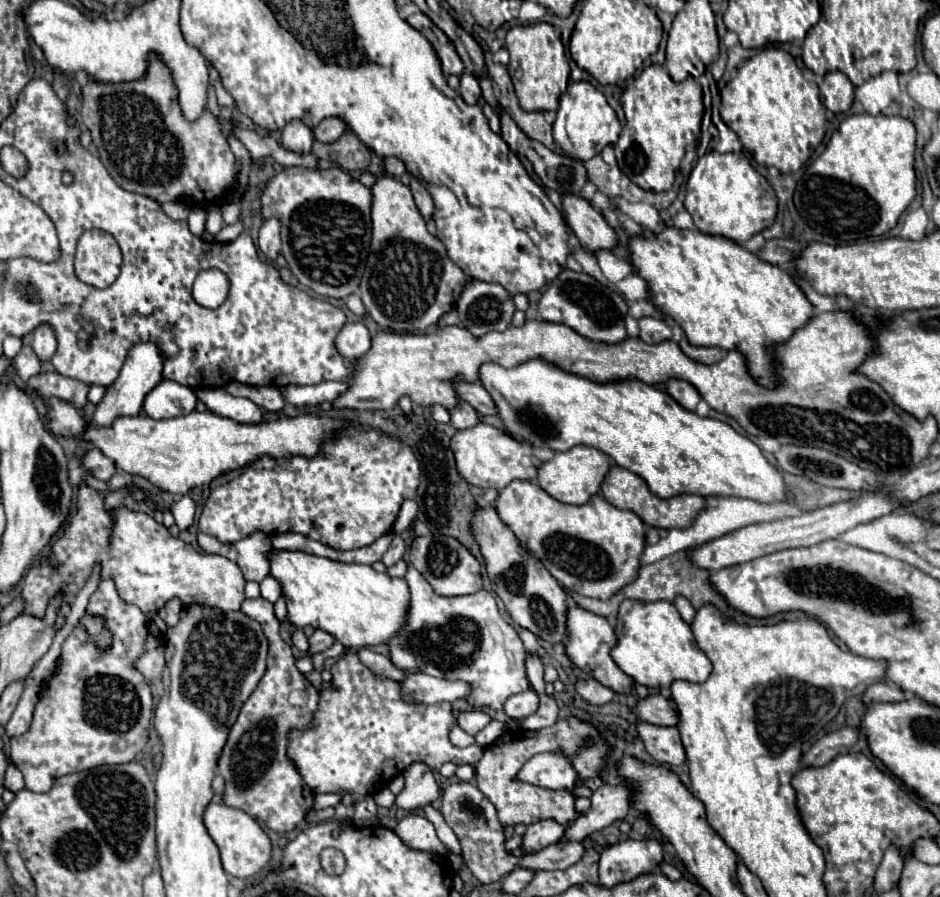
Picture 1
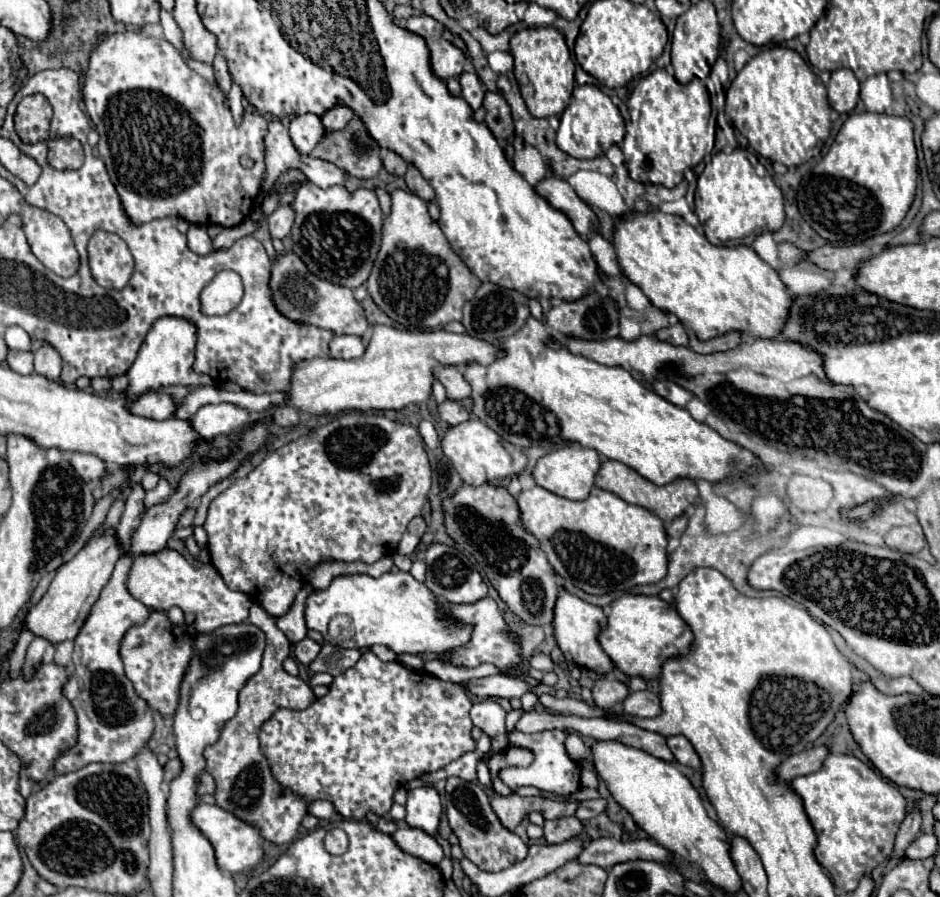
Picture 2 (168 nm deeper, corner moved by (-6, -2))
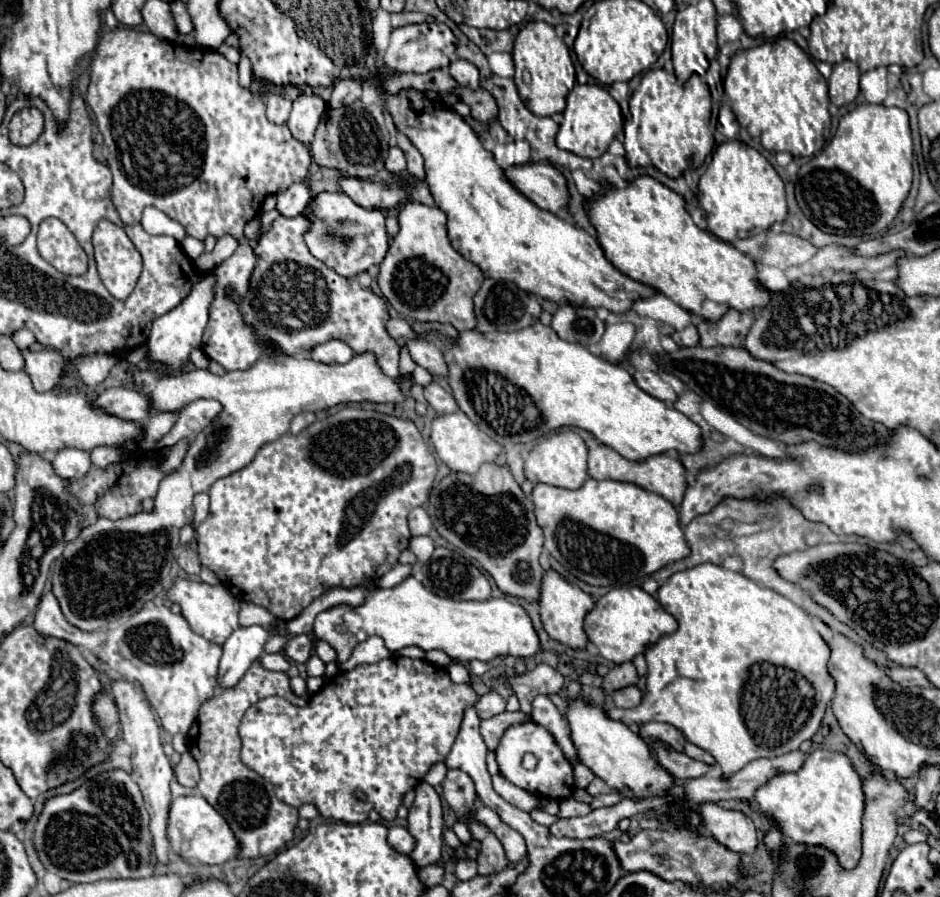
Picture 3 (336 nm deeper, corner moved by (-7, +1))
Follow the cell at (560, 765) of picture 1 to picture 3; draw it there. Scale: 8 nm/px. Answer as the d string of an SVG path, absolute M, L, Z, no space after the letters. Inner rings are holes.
M524 723L516 727L508 727L506 733L500 739L500 745L496 749L496 761L500 765L500 773L514 785L530 791L532 795L538 797L548 797L554 801L562 801L566 797L574 795L574 775L572 775L572 765L564 757L562 749L556 745L556 739L552 733L536 723ZM532 753L538 759L538 765L534 771L526 771L522 767L522 755Z

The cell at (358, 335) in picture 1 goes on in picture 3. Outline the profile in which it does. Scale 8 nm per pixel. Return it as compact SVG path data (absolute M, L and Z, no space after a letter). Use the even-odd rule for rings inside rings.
M330 339L326 343L316 345L310 353L310 359L320 361L320 363L346 363L352 359L352 355L354 351L350 349L348 343L340 339Z

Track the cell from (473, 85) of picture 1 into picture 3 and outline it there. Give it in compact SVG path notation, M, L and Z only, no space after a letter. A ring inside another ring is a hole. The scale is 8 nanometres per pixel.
M454 59L452 67L450 67L450 75L456 79L456 83L460 87L466 87L470 91L478 91L480 89L480 79L478 79L478 71L472 63L464 61L464 59Z

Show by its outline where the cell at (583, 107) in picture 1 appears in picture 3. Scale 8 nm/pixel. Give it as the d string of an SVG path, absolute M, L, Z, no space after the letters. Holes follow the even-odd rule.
M574 85L574 89L568 93L568 105L564 109L560 131L556 135L556 145L580 157L596 159L604 155L618 133L622 133L622 113L612 95L600 85Z

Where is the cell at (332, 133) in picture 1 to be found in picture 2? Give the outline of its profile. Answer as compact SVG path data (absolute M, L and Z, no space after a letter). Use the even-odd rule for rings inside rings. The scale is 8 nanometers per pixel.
M339 102L335 110L327 110L327 114L321 116L325 130L343 130L351 118L353 118L353 110L349 106L343 106L343 102Z

